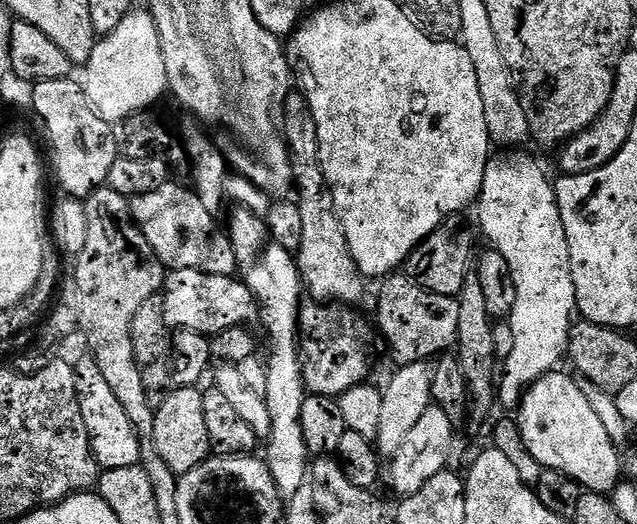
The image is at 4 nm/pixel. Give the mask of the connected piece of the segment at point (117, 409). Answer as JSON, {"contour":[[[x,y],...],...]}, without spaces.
{"contour":[[[84,357],[80,363],[74,364],[75,384],[81,405],[81,417],[85,417],[85,429],[89,429],[89,441],[93,449],[93,457],[99,462],[103,471],[109,469],[129,469],[141,463],[141,445],[139,435],[133,429],[133,421],[129,421],[121,401],[109,393],[109,385],[105,377],[101,377],[101,369],[97,369],[97,361]]]}

